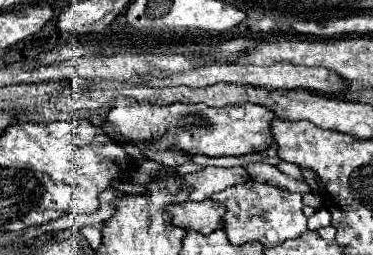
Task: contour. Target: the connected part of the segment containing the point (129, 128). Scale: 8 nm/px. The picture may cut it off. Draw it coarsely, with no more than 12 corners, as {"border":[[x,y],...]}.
{"border":[[115,97],[119,145],[223,157],[265,151],[275,115],[255,103],[151,105]]}

